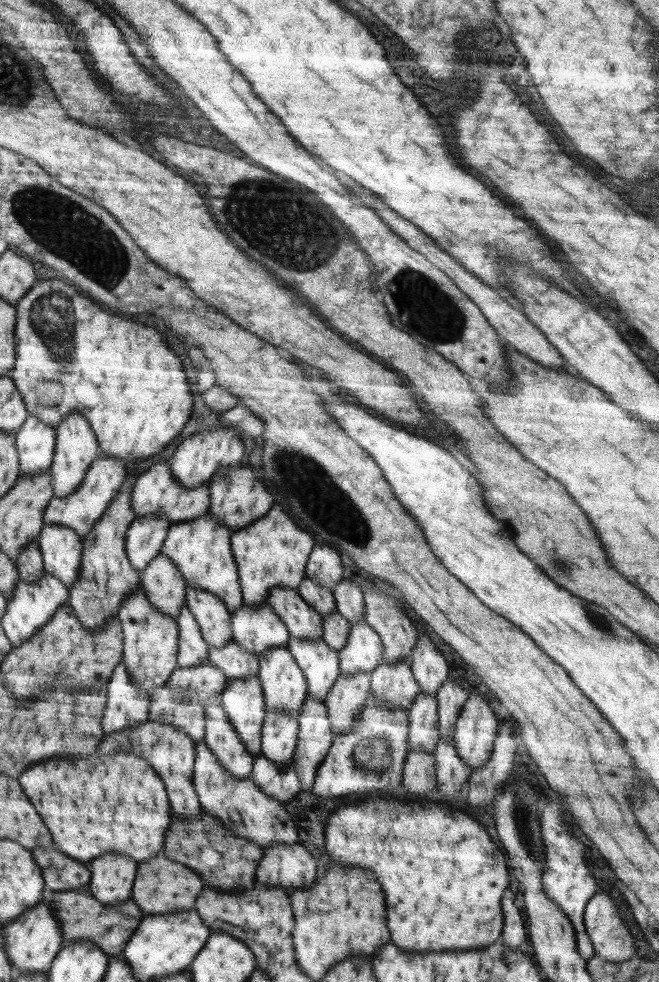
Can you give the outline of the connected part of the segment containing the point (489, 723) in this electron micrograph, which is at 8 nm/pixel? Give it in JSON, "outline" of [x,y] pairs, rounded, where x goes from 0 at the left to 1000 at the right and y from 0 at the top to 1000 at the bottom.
{"outline":[[[712,706],[712,710],[693,731],[687,753],[698,772],[703,772],[716,784],[744,772],[757,736],[741,714],[730,707]]]}

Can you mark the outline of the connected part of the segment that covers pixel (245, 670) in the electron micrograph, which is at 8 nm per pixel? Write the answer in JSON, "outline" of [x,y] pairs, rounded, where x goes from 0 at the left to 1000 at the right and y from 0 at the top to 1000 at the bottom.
{"outline":[[[355,650],[338,659],[317,660],[316,673],[334,679],[346,693],[393,686],[393,671],[390,668],[385,665],[378,665]]]}

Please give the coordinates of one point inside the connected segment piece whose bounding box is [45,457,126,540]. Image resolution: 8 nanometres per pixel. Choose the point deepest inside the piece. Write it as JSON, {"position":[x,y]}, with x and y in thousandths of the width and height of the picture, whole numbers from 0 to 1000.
{"position":[121,519]}

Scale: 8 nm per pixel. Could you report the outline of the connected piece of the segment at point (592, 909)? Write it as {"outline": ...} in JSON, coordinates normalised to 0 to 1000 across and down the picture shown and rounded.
{"outline":[[[907,906],[891,919],[886,941],[903,973],[910,976],[936,981],[965,973],[965,961],[950,937],[920,908]]]}

